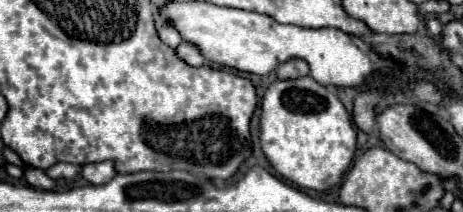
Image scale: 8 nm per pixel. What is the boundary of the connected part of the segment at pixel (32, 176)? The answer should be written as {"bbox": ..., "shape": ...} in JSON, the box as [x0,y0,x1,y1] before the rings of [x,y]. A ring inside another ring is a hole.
{"bbox":[22,166,54,190],"shape":[[[22,166],[24,168],[24,180],[40,190],[52,190],[54,188],[54,180],[40,168],[32,168],[32,166]]]}

